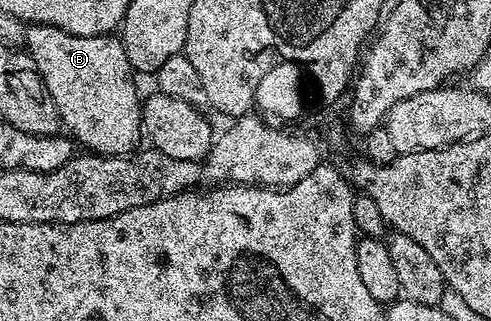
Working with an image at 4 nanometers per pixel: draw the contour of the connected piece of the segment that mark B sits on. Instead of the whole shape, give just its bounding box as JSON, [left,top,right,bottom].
[25,23,144,155]

